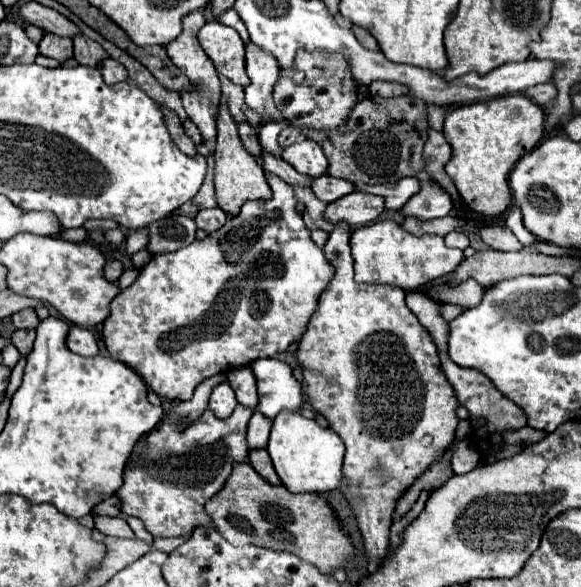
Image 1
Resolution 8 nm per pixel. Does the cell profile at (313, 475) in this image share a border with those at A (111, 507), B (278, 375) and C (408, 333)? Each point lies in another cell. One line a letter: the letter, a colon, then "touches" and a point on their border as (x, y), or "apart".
A: apart
B: touches (284, 410)
C: touches (343, 455)

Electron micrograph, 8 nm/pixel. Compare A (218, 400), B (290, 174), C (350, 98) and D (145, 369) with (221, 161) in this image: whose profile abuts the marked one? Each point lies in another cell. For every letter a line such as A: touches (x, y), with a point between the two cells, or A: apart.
A: apart
B: touches (262, 166)
C: apart
D: touches (257, 199)

